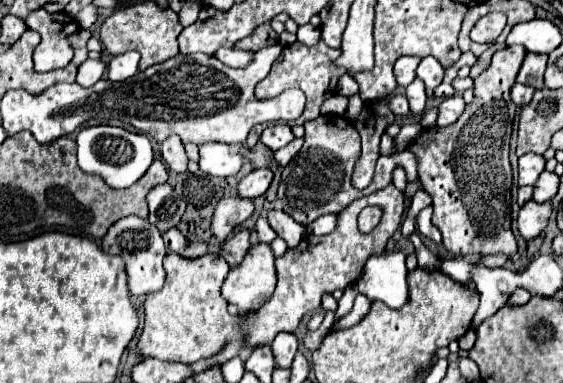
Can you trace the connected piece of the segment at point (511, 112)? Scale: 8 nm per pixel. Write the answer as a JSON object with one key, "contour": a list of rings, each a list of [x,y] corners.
{"contour":[[[507,46],[493,54],[491,66],[475,78],[475,98],[467,104],[459,120],[445,128],[423,128],[421,134],[411,140],[405,150],[417,156],[417,176],[423,190],[433,198],[433,224],[443,236],[443,246],[455,254],[465,256],[465,250],[475,250],[479,256],[507,254],[513,256],[517,250],[515,236],[511,232],[511,164],[509,164],[509,138],[511,122],[515,118],[515,104],[509,96],[519,64],[523,62],[523,46]]]}

